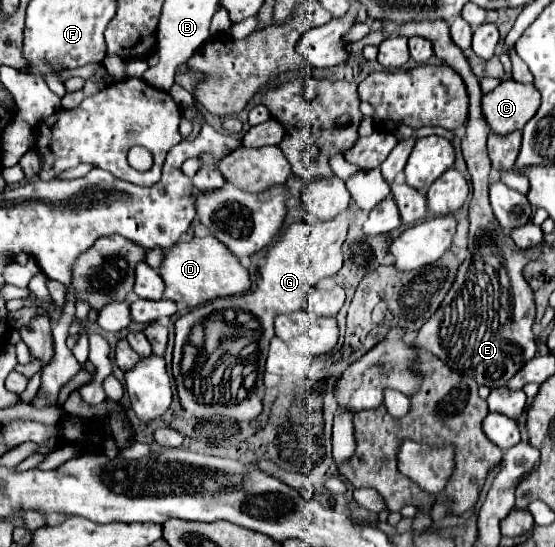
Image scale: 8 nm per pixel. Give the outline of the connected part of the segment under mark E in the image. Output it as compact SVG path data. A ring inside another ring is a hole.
M443 19L439 21L409 21L409 23L395 23L383 21L383 29L371 33L369 39L363 43L379 43L391 35L405 35L405 37L425 37L433 43L433 51L439 59L451 65L465 81L469 91L469 119L467 119L467 133L463 139L463 157L467 161L467 169L471 175L473 195L469 203L469 251L471 251L471 265L461 265L457 279L443 299L439 311L419 329L415 341L411 343L417 349L431 351L435 357L445 361L449 369L455 373L473 377L479 385L487 385L491 389L507 385L507 381L537 353L535 335L531 331L535 321L535 303L533 293L527 281L521 275L521 269L537 257L533 249L519 249L509 241L509 235L501 233L497 219L493 217L489 205L489 183L491 183L491 161L487 157L485 141L489 135L489 125L481 113L481 87L479 79L471 73L467 59L463 57L461 49L453 45L449 35L449 23Z

